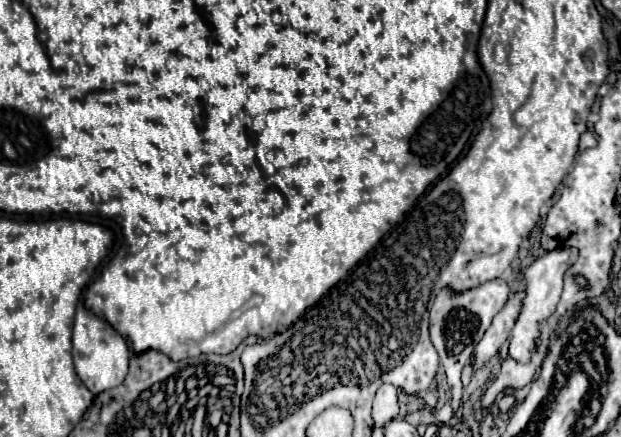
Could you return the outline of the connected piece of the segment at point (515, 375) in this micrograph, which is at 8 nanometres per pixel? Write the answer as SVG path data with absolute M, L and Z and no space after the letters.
M545 338L541 342L537 354L527 364L517 364L517 362L511 362L509 358L503 360L497 378L491 382L491 386L481 396L481 402L479 402L481 410L491 410L491 406L495 404L495 400L501 394L505 394L505 392L517 392L523 386L527 386L533 380L533 376L537 374L537 368L541 366L541 362L547 356L547 344L549 344L549 338Z

